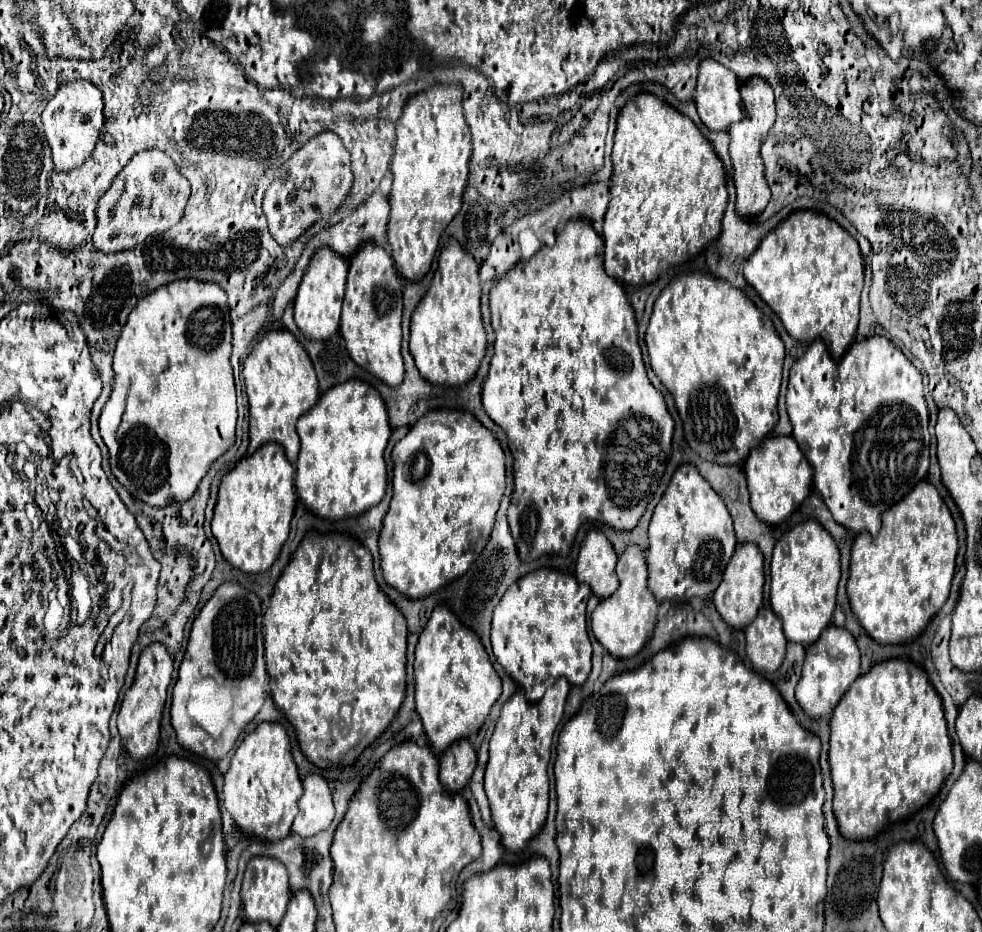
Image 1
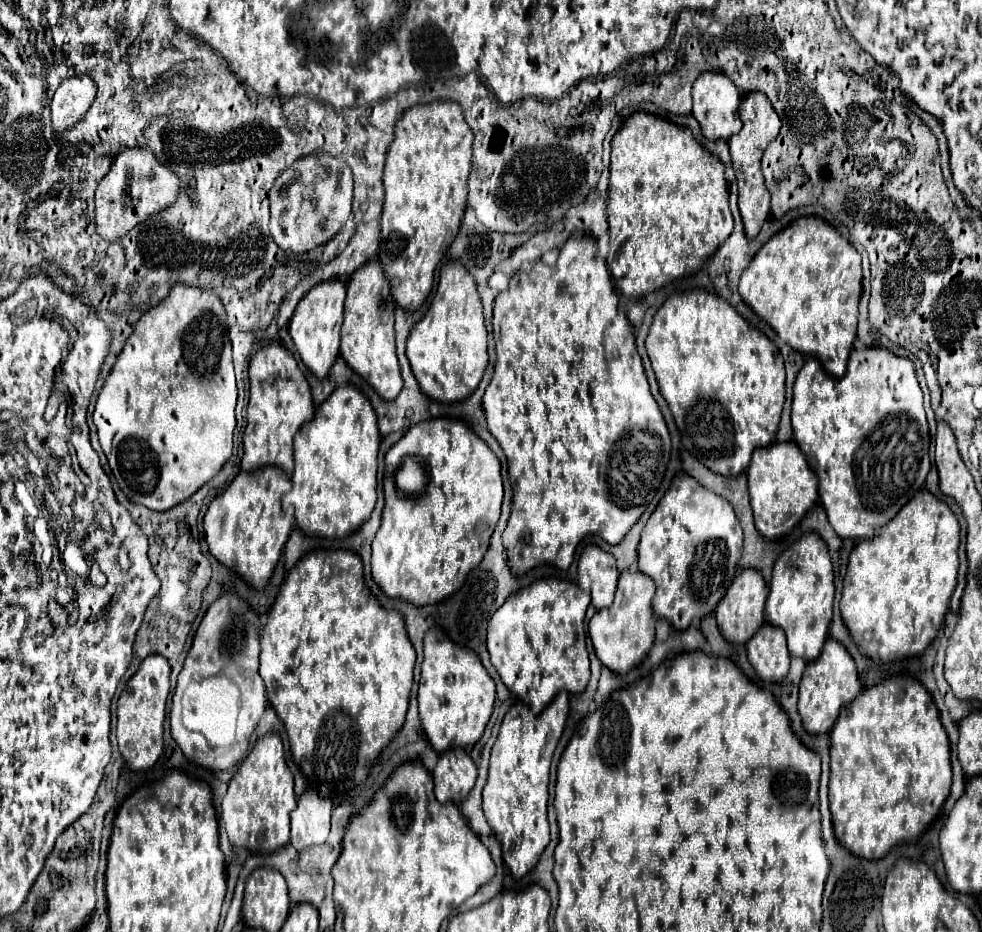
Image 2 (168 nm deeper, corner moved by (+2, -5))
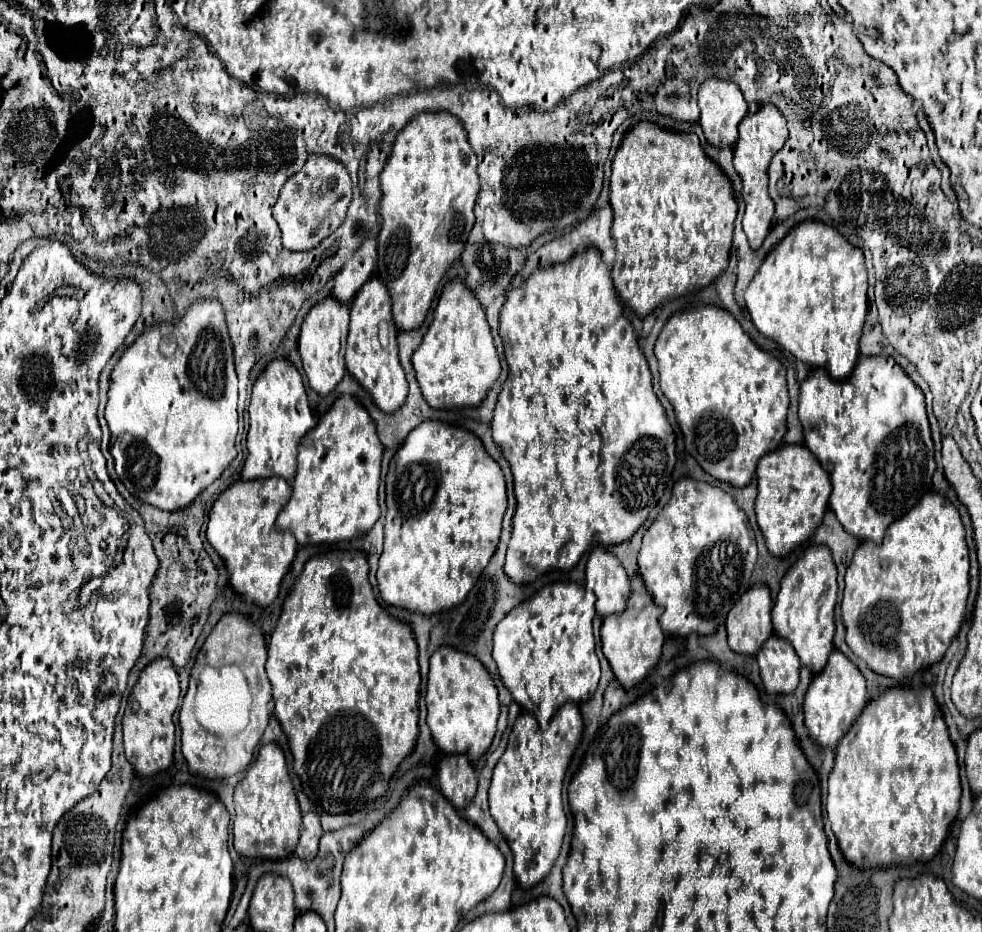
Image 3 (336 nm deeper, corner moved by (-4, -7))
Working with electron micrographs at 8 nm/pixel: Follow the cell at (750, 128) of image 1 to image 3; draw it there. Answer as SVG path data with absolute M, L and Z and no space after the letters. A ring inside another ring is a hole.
M762 105L756 113L748 113L746 119L740 123L740 137L734 147L734 167L744 183L744 201L746 201L746 213L744 213L744 233L750 241L752 249L758 249L768 235L772 227L774 217L774 201L768 195L768 165L770 159L784 147L788 139L788 127L784 115L774 105Z

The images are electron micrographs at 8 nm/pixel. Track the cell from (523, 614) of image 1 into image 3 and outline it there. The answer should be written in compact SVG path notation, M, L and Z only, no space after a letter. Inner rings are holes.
M554 583L514 607L494 631L494 661L502 683L514 701L542 725L550 721L550 715L554 715L566 699L582 703L590 699L598 687L600 663L594 653L592 635L594 601L594 593L578 583Z

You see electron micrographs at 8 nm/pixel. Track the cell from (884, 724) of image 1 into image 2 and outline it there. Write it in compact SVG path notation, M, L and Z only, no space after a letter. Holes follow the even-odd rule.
M890 677L862 691L842 709L830 731L828 803L836 839L858 857L876 861L898 843L914 843L930 827L950 793L950 741L926 687L912 677Z

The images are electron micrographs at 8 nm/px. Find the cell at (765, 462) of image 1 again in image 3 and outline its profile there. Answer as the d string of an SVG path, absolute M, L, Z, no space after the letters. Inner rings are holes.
M782 445L776 451L764 455L756 469L758 497L756 497L756 517L758 527L766 539L768 551L772 555L784 557L794 547L810 541L818 529L830 497L830 477L810 455L806 445Z

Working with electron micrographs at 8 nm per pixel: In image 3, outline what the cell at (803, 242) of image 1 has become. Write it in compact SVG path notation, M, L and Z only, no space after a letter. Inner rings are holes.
M802 221L798 223L764 259L764 263L760 265L760 269L756 271L750 287L746 289L746 309L754 321L754 325L758 327L758 331L770 339L774 339L776 343L780 343L784 349L788 349L794 357L798 357L800 361L804 361L806 365L812 367L822 367L830 373L832 379L848 379L850 371L854 371L856 361L858 361L858 341L860 341L860 333L862 333L862 325L864 325L864 317L868 311L868 297L866 297L866 289L868 289L868 277L866 277L866 267L864 267L864 255L862 249L850 245L836 229L832 229L830 225L822 223L822 221Z

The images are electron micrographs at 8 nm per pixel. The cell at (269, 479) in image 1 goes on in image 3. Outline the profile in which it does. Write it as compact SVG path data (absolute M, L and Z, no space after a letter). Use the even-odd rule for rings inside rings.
M282 477L236 481L212 505L206 539L224 559L230 585L244 601L256 605L270 605L280 589L280 581L296 555L296 539L290 529L278 529L276 517L288 503L292 487Z

